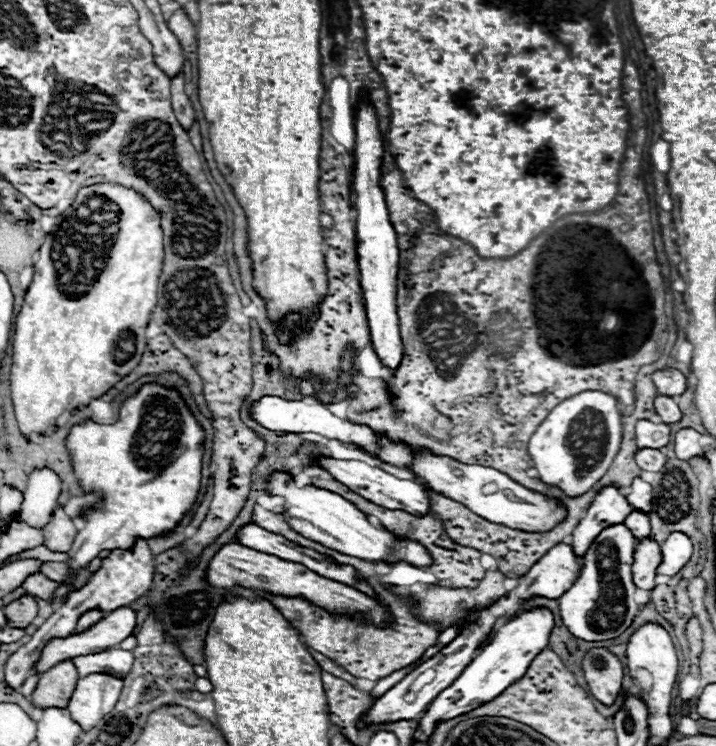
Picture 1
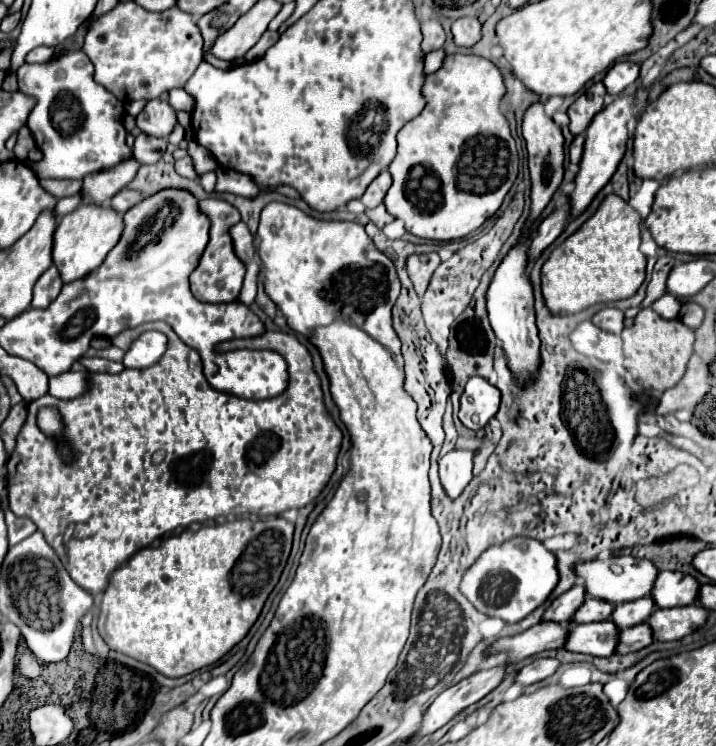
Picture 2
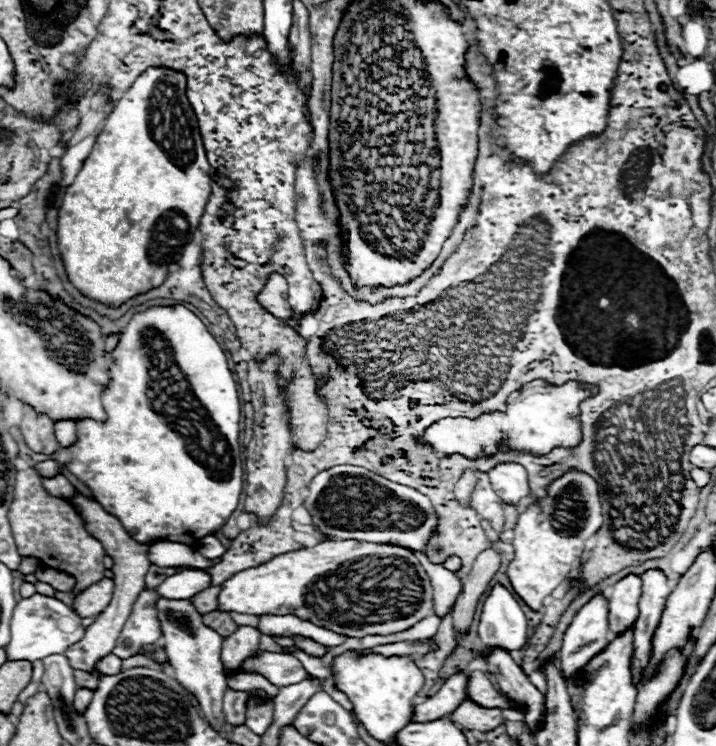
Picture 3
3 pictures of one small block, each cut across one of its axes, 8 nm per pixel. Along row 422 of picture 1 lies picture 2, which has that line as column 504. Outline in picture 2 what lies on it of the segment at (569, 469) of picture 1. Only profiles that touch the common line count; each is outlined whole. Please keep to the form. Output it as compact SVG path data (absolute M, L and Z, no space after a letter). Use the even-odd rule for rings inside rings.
M516 536L484 550L484 554L480 554L480 558L464 572L460 592L472 602L478 612L514 624L538 608L554 590L556 582L556 556L548 552L542 542Z

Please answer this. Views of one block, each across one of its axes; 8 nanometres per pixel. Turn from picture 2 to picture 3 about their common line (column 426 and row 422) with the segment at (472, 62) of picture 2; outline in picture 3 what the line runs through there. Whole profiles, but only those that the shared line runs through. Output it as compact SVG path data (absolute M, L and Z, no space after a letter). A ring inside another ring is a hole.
M152 306L146 312L134 314L124 332L120 334L120 342L112 352L112 364L110 364L110 382L102 390L102 404L108 414L104 422L96 422L90 418L76 420L76 444L66 448L68 452L68 470L84 482L90 490L92 496L106 508L110 514L118 516L122 520L126 532L134 536L140 544L148 542L180 542L190 548L196 546L204 536L214 536L222 530L226 520L232 516L232 512L238 506L238 498L242 492L242 458L240 458L240 438L238 438L238 424L240 424L240 398L238 398L238 388L232 378L232 372L228 368L226 356L220 348L220 344L214 340L214 336L206 330L202 320L192 314L184 306Z

